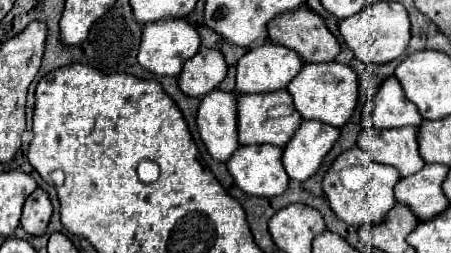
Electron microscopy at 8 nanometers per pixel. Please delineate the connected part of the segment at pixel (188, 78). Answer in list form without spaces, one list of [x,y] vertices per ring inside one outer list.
[[[203,48],[183,64],[179,88],[187,96],[205,96],[221,84],[227,74],[227,62],[219,50]]]

